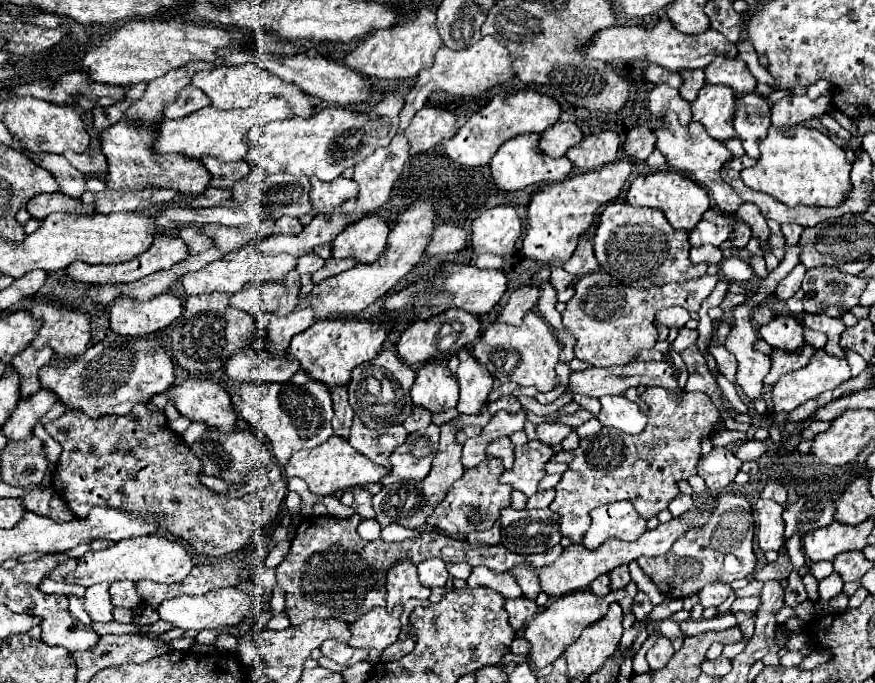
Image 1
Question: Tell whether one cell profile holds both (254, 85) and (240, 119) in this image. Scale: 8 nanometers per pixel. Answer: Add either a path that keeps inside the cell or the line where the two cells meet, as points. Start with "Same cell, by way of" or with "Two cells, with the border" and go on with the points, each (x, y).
Two cells, with the border (211, 105), (218, 110), (260, 108), (270, 98), (282, 97), (287, 100), (295, 115)

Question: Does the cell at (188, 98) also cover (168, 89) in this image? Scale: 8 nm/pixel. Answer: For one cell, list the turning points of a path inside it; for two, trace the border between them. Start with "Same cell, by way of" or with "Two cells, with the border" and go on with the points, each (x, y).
Two cells, with the border (165, 119), (163, 115), (164, 108), (171, 101), (176, 100), (182, 88), (191, 83)

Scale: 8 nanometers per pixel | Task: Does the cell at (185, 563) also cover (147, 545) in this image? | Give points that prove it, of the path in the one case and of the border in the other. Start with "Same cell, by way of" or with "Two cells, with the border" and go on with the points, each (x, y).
Same cell, by way of (166, 549)

